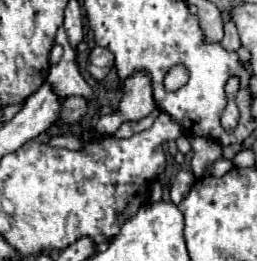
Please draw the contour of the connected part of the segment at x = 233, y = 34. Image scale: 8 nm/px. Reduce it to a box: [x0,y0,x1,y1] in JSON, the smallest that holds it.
[220,22,240,52]

